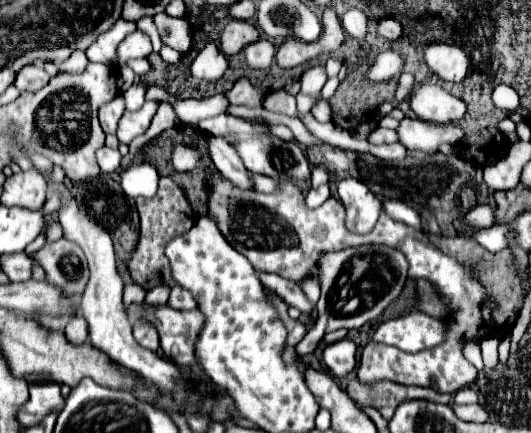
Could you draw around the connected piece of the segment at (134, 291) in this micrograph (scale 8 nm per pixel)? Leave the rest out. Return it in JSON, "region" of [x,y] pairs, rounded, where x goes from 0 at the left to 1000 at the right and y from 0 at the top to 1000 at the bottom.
{"region":[[[256,654],[234,658],[234,714],[241,714],[241,704],[249,704],[249,700],[271,700],[271,681],[275,681],[275,672],[264,658],[256,658]]]}

